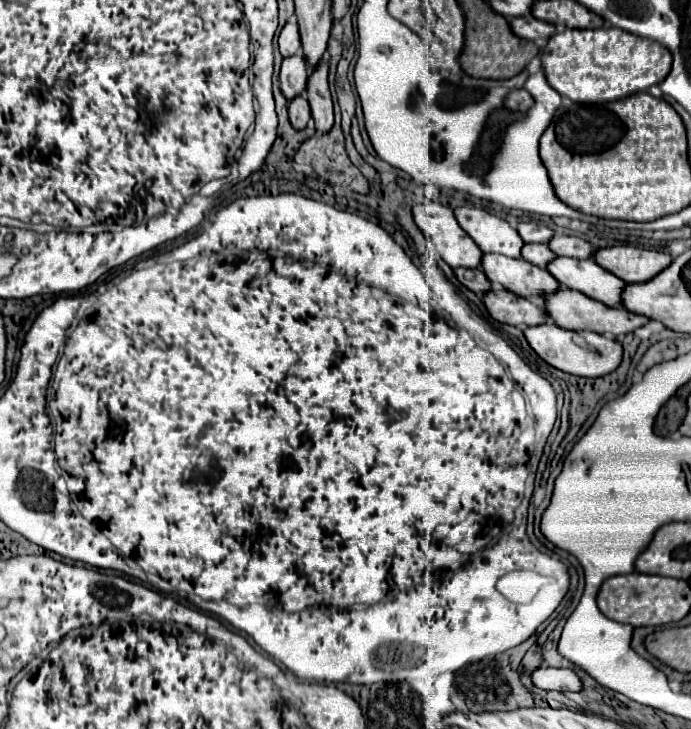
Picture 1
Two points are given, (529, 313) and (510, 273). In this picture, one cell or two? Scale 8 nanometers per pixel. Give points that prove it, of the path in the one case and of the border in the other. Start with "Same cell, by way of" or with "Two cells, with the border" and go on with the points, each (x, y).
Two cells, with the border (493, 285), (501, 285), (501, 287), (512, 291), (518, 296), (536, 301)

